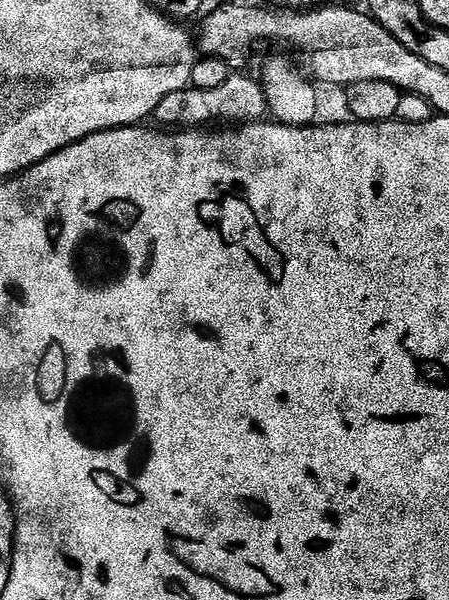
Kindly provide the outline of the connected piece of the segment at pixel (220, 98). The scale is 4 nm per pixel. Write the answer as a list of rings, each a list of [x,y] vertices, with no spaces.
[[[245,72],[230,73],[227,84],[220,88],[195,90],[186,88],[179,92],[171,92],[159,102],[159,108],[154,110],[154,117],[169,125],[169,128],[205,128],[209,122],[217,124],[244,124],[260,122],[266,117],[269,102],[265,98],[265,87],[256,77],[248,78]]]

